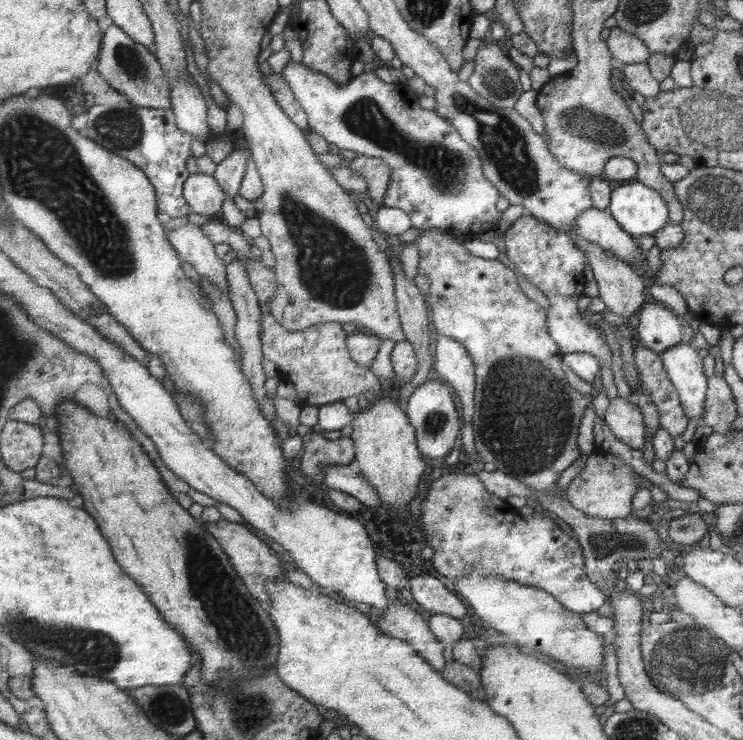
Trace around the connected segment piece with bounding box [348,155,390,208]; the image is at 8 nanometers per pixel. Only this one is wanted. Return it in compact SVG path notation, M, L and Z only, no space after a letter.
M357 155L357 157L350 160L348 166L368 181L366 192L369 193L369 198L373 202L372 206L381 207L382 198L390 177L387 164L377 157Z

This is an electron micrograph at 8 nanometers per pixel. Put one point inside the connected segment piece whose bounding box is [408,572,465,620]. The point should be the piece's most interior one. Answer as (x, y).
(429, 594)

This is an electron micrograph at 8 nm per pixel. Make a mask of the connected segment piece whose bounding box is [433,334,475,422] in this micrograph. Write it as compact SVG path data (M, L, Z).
M437 334L433 346L435 360L433 370L437 372L440 381L445 382L455 390L461 402L461 420L470 422L475 410L473 397L475 395L475 365L465 347L456 340L451 340Z

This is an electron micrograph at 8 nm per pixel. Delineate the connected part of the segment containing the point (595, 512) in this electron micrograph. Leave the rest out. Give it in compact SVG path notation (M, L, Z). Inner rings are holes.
M595 447L587 454L583 462L583 470L571 480L565 490L565 499L575 510L583 512L589 518L599 520L615 520L627 517L629 502L632 502L637 489L637 481L633 480L635 472L626 466L620 457Z

